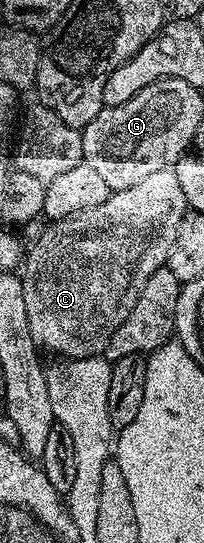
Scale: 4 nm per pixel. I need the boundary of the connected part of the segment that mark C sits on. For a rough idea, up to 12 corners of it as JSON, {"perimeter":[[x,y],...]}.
{"perimeter":[[175,169],[48,223],[21,272],[44,353],[103,356],[188,210]]}

